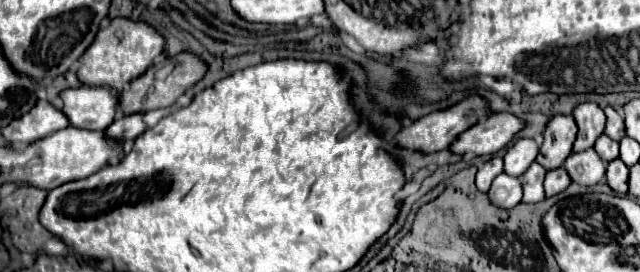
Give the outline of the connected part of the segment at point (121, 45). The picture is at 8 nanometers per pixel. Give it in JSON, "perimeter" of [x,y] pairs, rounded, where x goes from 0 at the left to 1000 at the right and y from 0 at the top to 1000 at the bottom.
{"perimeter":[[[178,66],[166,103],[153,118],[153,140],[144,154],[141,184],[128,206],[128,243],[122,250],[122,287],[134,316],[172,316],[181,338],[191,338],[203,316],[203,301],[222,279],[244,206],[256,191],[259,140],[238,103],[231,81],[209,81],[203,66]]]}

